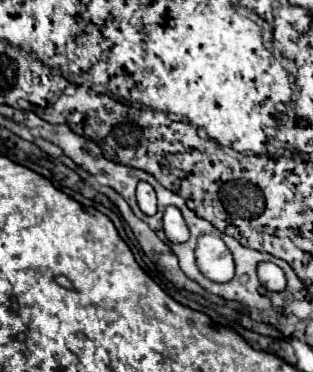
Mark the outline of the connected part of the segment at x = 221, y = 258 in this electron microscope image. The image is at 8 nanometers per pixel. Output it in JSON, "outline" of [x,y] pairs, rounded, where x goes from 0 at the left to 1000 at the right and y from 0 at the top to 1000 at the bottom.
{"outline":[[[649,629],[623,661],[623,694],[642,737],[681,758],[732,758],[751,737],[751,704],[700,634]]]}

